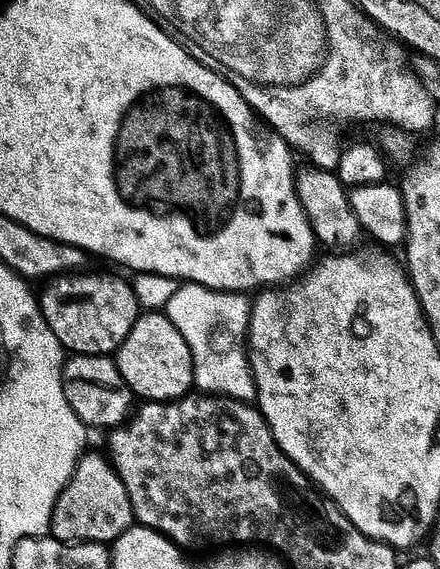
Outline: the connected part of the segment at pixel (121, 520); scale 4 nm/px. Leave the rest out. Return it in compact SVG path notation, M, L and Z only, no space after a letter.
M83 453L72 480L58 498L50 534L61 542L113 544L136 525L132 500L128 500L128 488L124 488L124 480L120 480L109 457L90 453Z

